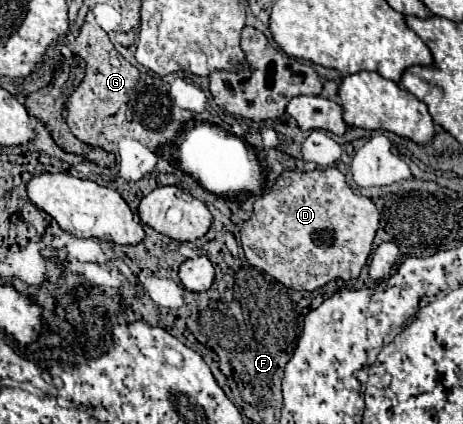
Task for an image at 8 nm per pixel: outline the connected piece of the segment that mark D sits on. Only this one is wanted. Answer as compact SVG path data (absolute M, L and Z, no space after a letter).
M336 166L312 172L284 170L276 178L272 190L254 202L252 216L240 228L240 242L250 266L270 274L274 280L292 290L316 290L336 278L358 278L360 270L368 262L378 222L380 214L374 202L368 196L354 194Z

